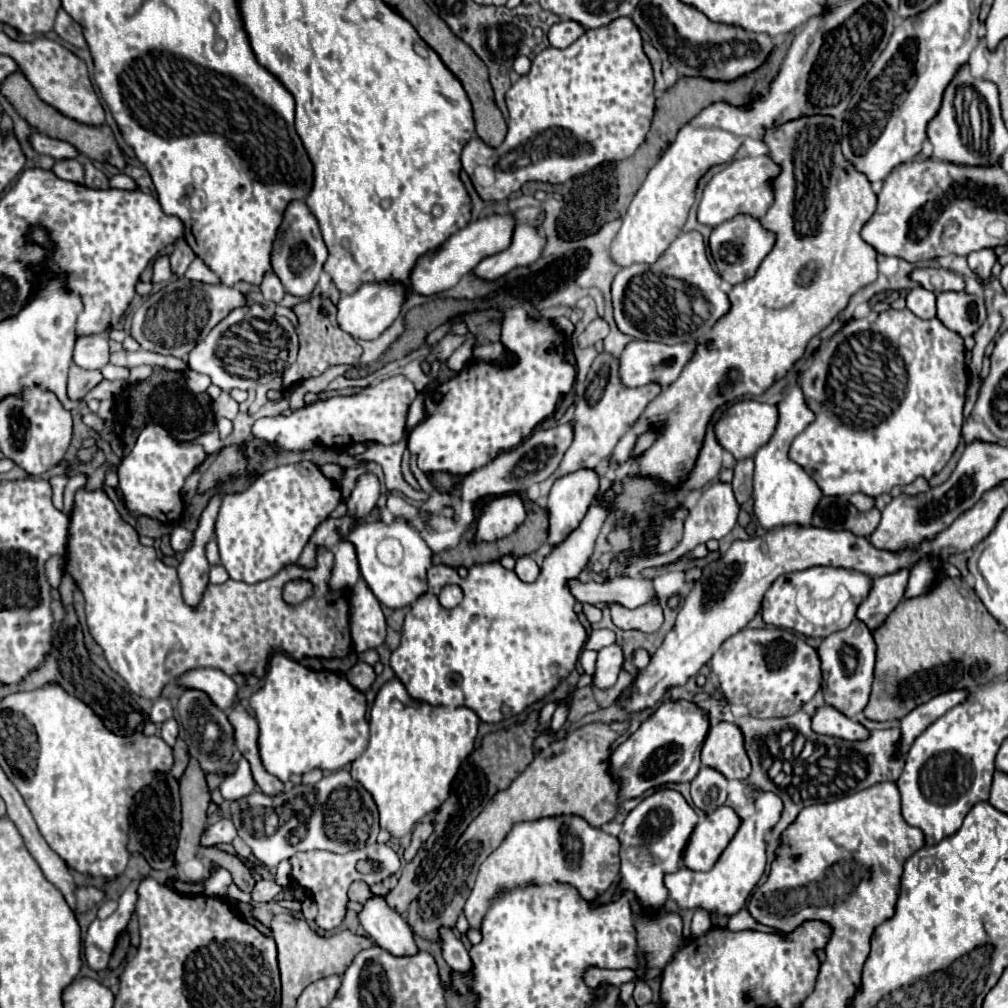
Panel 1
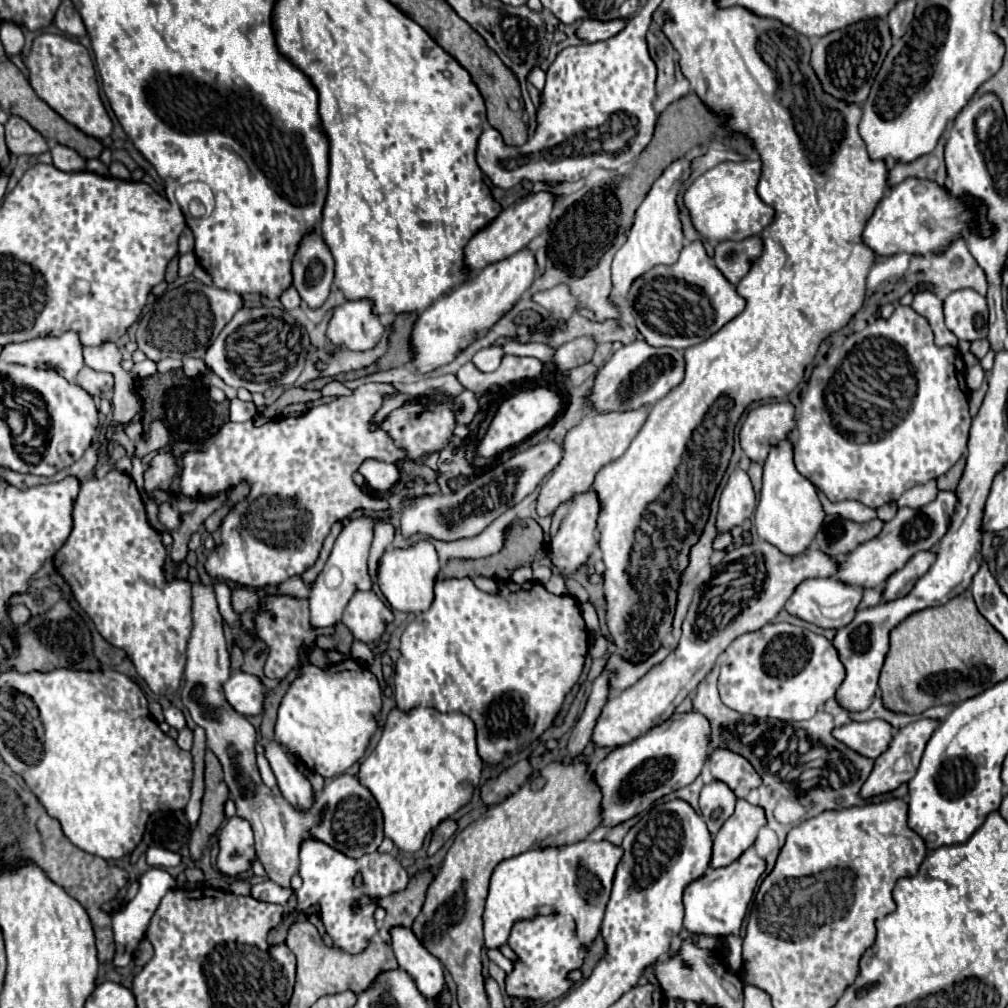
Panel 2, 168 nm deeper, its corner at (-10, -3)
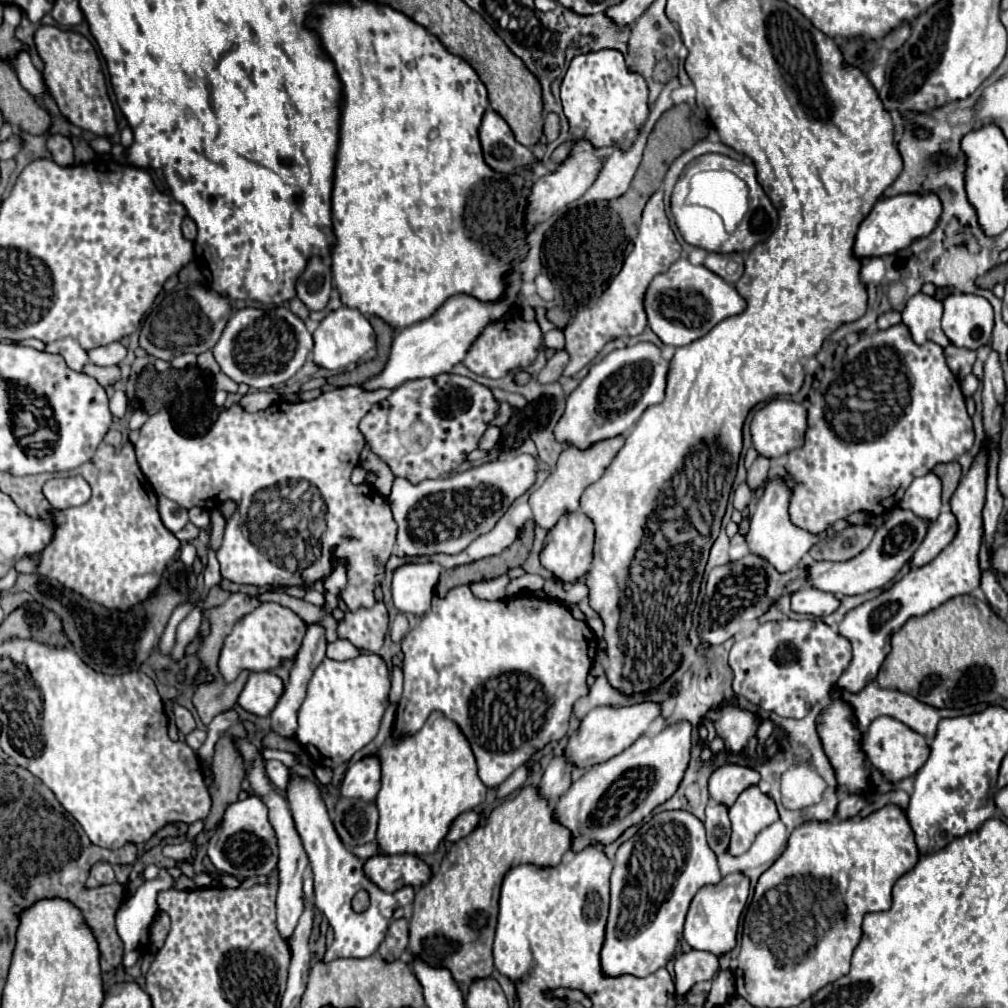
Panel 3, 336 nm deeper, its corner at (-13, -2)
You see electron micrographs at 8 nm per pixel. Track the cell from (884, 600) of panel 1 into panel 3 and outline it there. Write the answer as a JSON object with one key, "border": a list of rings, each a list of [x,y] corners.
{"border":[[[940,513],[940,517],[930,525],[930,531],[926,535],[926,539],[922,541],[922,545],[918,547],[918,551],[912,555],[910,559],[910,567],[924,567],[928,565],[956,535],[956,519],[954,515],[948,513]]]}

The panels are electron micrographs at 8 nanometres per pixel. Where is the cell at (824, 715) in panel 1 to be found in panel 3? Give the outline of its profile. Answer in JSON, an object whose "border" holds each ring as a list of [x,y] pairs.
{"border":[[[882,715],[870,723],[868,731],[862,733],[860,747],[866,753],[868,761],[878,771],[882,771],[882,775],[886,779],[890,779],[892,783],[898,783],[904,777],[914,775],[922,767],[922,763],[928,759],[928,745],[924,741],[924,737],[920,737],[910,727],[906,727],[904,723],[900,723],[898,719],[888,717],[888,715]]]}

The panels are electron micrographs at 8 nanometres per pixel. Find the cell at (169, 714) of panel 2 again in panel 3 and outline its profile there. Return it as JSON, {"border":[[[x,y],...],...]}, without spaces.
{"border":[[[174,705],[174,717],[176,717],[176,725],[178,725],[180,733],[184,733],[184,735],[188,735],[196,727],[192,713],[182,705]]]}

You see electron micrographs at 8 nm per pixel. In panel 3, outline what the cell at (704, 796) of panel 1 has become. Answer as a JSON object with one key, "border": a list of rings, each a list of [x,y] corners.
{"border":[[[722,803],[708,805],[706,807],[706,835],[708,845],[716,855],[726,853],[728,841],[730,841],[730,819],[728,819],[728,807]]]}

